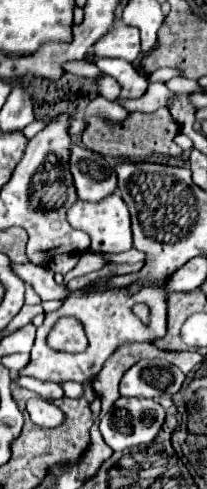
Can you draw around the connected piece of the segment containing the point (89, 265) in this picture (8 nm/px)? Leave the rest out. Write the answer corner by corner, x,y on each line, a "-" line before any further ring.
86,252
80,256
80,260
72,272
68,272
64,275
63,285
66,286
67,283
75,277
80,276
80,274
88,274
88,272
94,272
94,270
100,270
102,266
106,266
108,262
104,262
104,258
100,258
98,254
92,254
92,252

